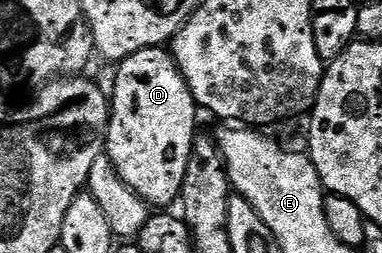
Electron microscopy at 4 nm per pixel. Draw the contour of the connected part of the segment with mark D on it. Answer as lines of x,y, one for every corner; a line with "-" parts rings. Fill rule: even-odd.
164,47
139,50
120,61
118,68
121,69
113,80
113,92
111,88
109,126
105,134
104,151
125,185
149,207
163,210
181,195
183,174
187,174
187,162
193,149
193,137
199,132
199,109
183,74
177,69
172,51

